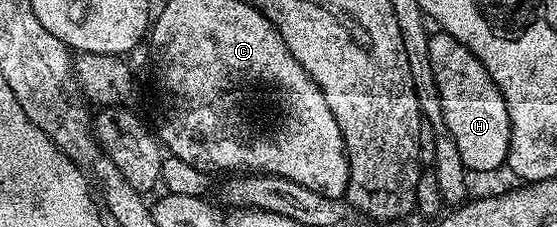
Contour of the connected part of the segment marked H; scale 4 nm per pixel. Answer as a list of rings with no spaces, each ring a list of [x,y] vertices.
[[[434,32],[429,39],[431,47],[431,71],[435,71],[435,84],[439,86],[439,103],[443,103],[443,129],[451,139],[455,139],[455,147],[459,147],[459,159],[463,159],[466,170],[477,173],[493,173],[504,166],[509,159],[509,140],[511,139],[511,123],[507,115],[507,103],[491,75],[487,75],[487,67],[459,43],[450,33]]]

